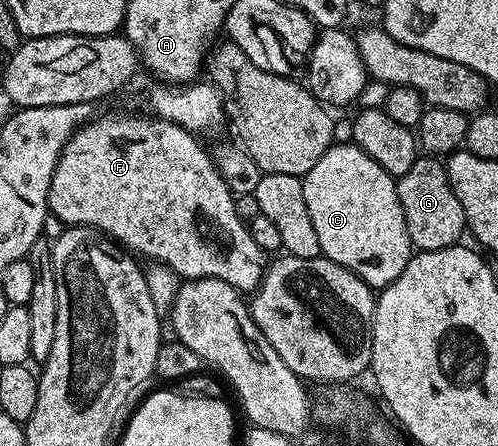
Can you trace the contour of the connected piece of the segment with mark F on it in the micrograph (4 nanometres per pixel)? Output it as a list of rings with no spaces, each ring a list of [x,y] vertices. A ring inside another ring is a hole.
[[[109,114],[106,118],[100,116],[94,117],[85,123],[80,130],[74,134],[72,140],[63,148],[63,152],[57,161],[57,167],[51,180],[49,189],[49,214],[58,218],[66,227],[70,226],[92,226],[94,230],[108,236],[112,241],[120,244],[126,251],[140,256],[142,259],[150,258],[148,261],[153,264],[160,264],[171,268],[183,280],[192,280],[195,278],[214,278],[223,280],[231,284],[237,290],[242,292],[252,292],[256,290],[257,285],[261,283],[262,276],[265,275],[267,265],[267,255],[265,251],[251,240],[246,219],[241,218],[236,210],[236,197],[229,183],[217,169],[217,163],[212,153],[205,151],[200,146],[198,135],[191,133],[190,130],[184,130],[179,124],[171,124],[167,120],[156,116],[149,118],[140,118],[137,114]]]

